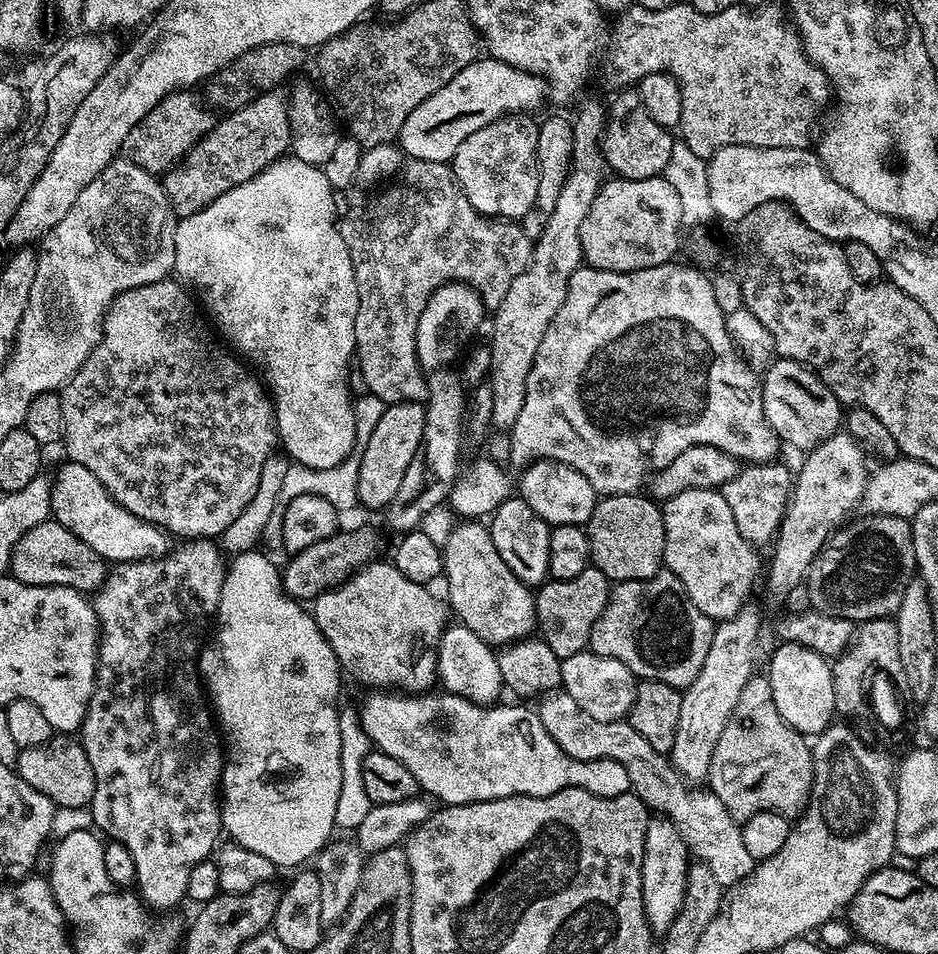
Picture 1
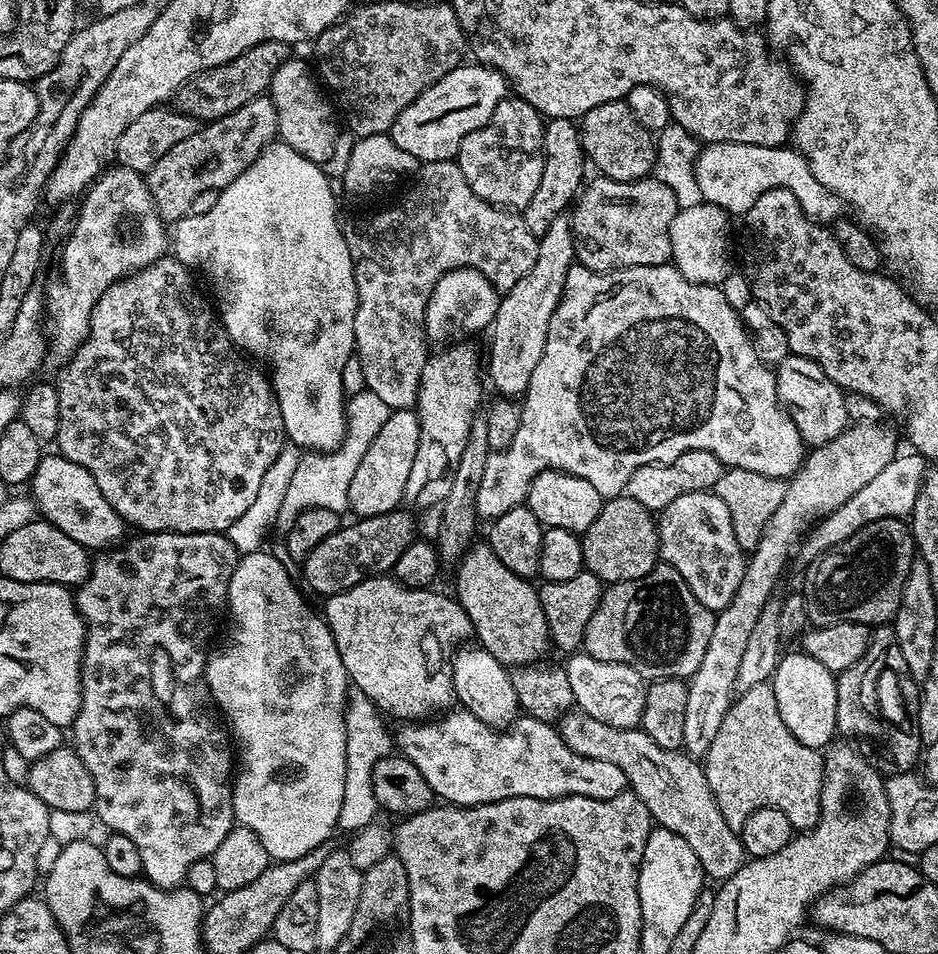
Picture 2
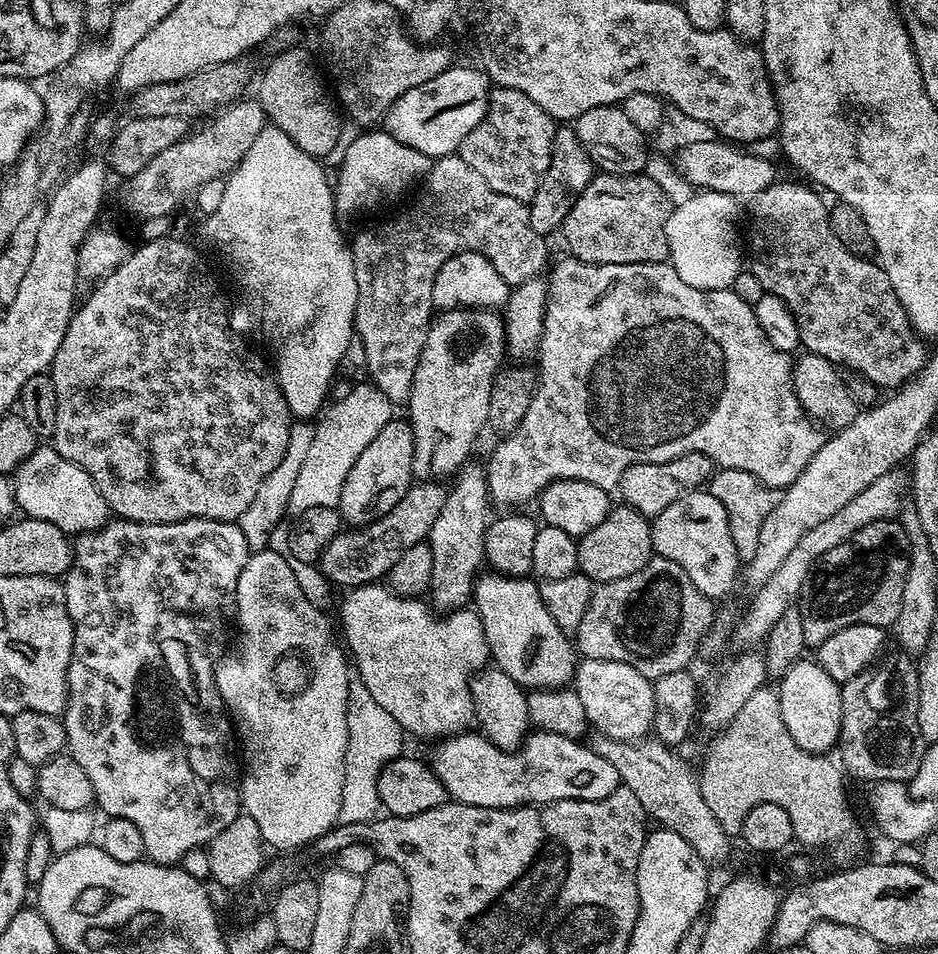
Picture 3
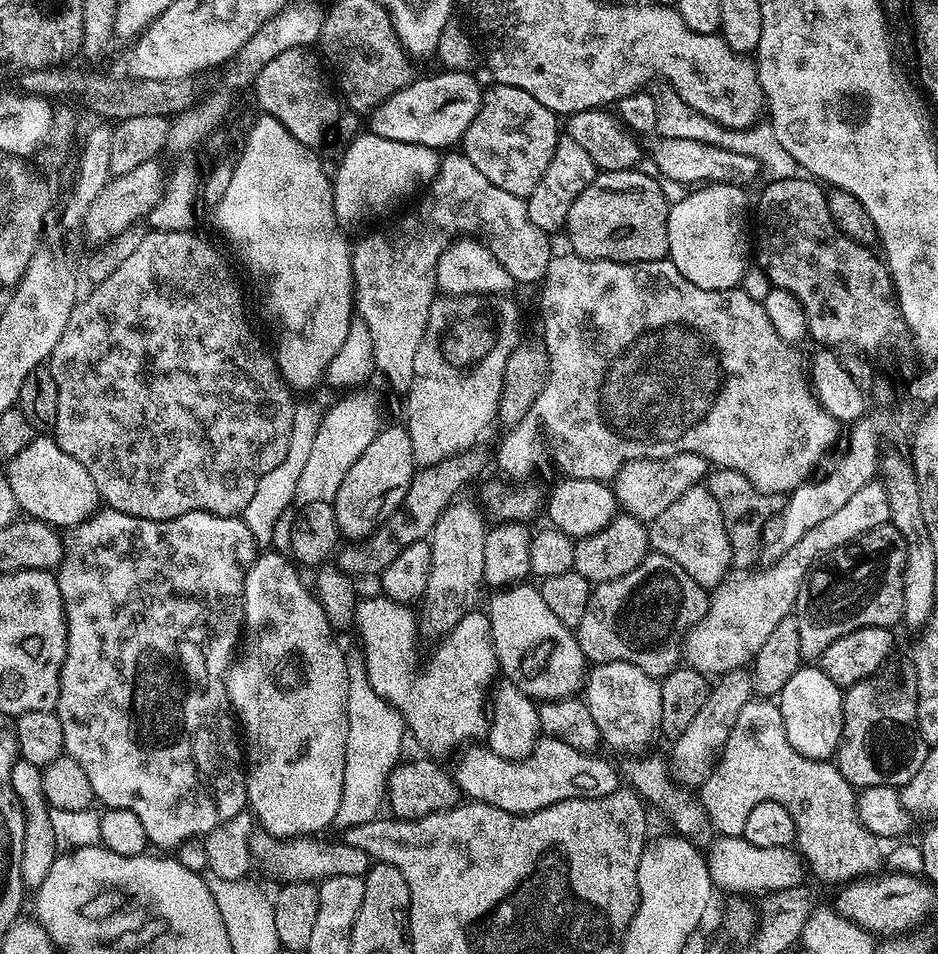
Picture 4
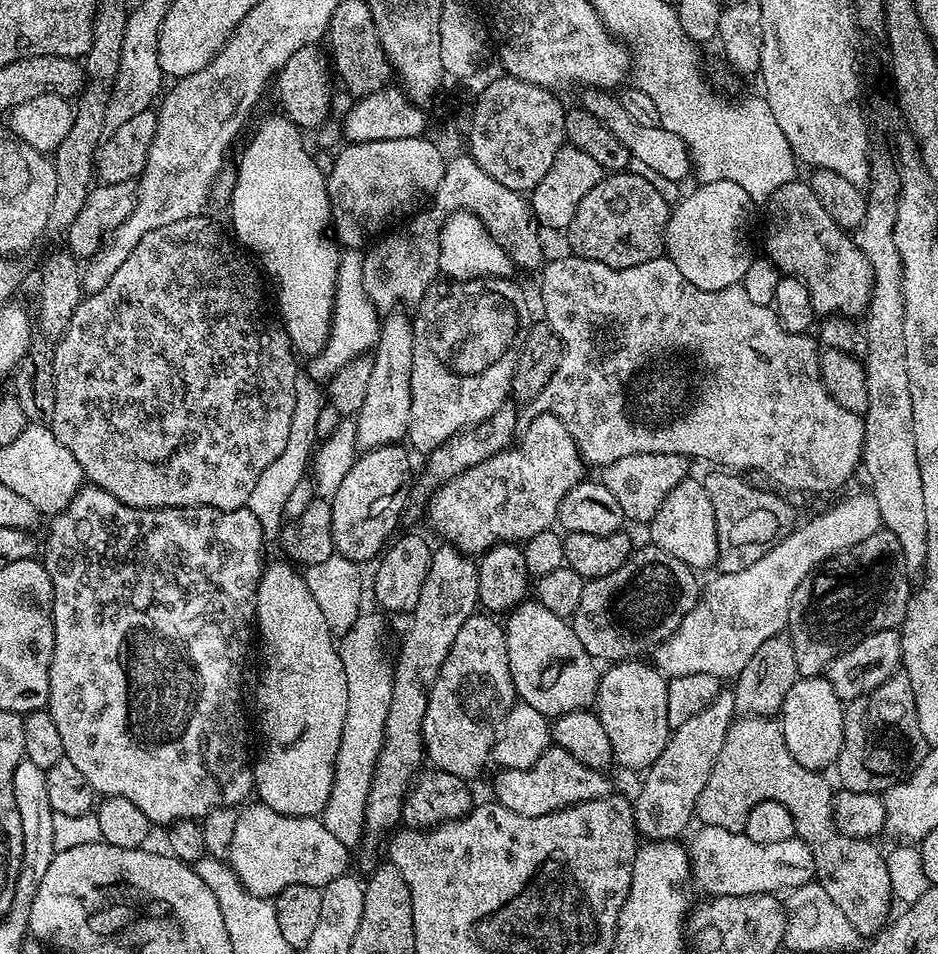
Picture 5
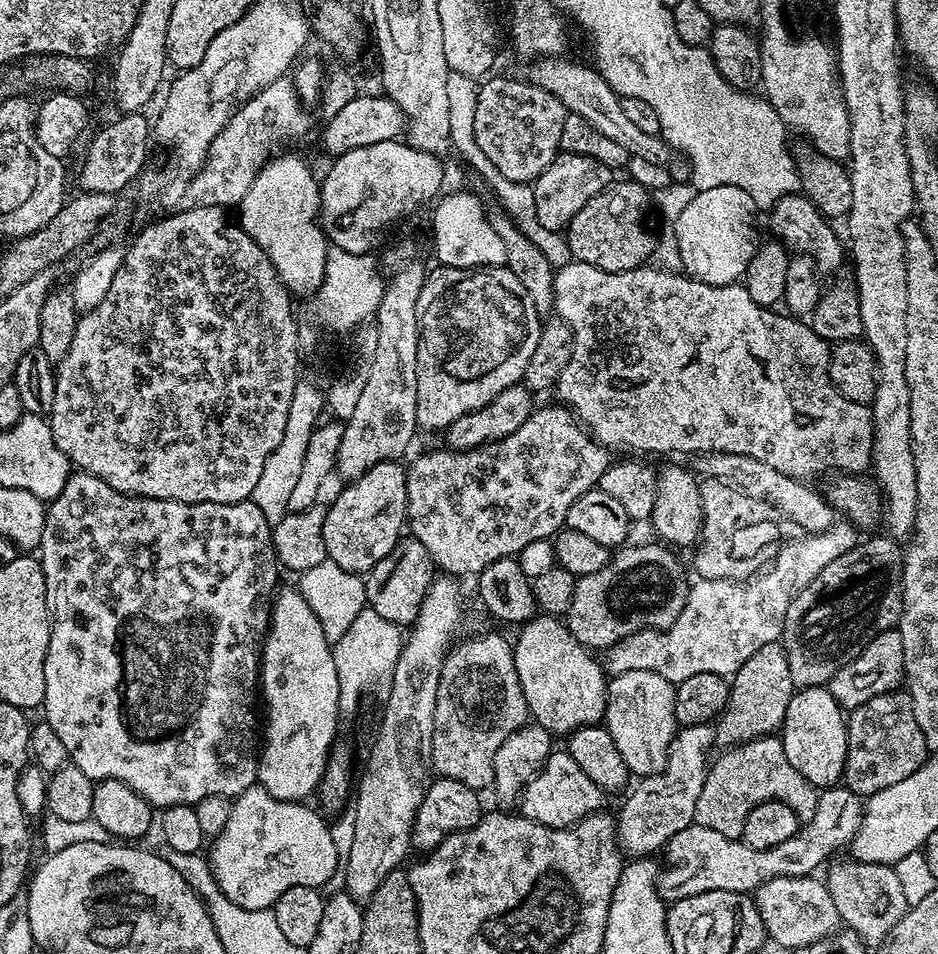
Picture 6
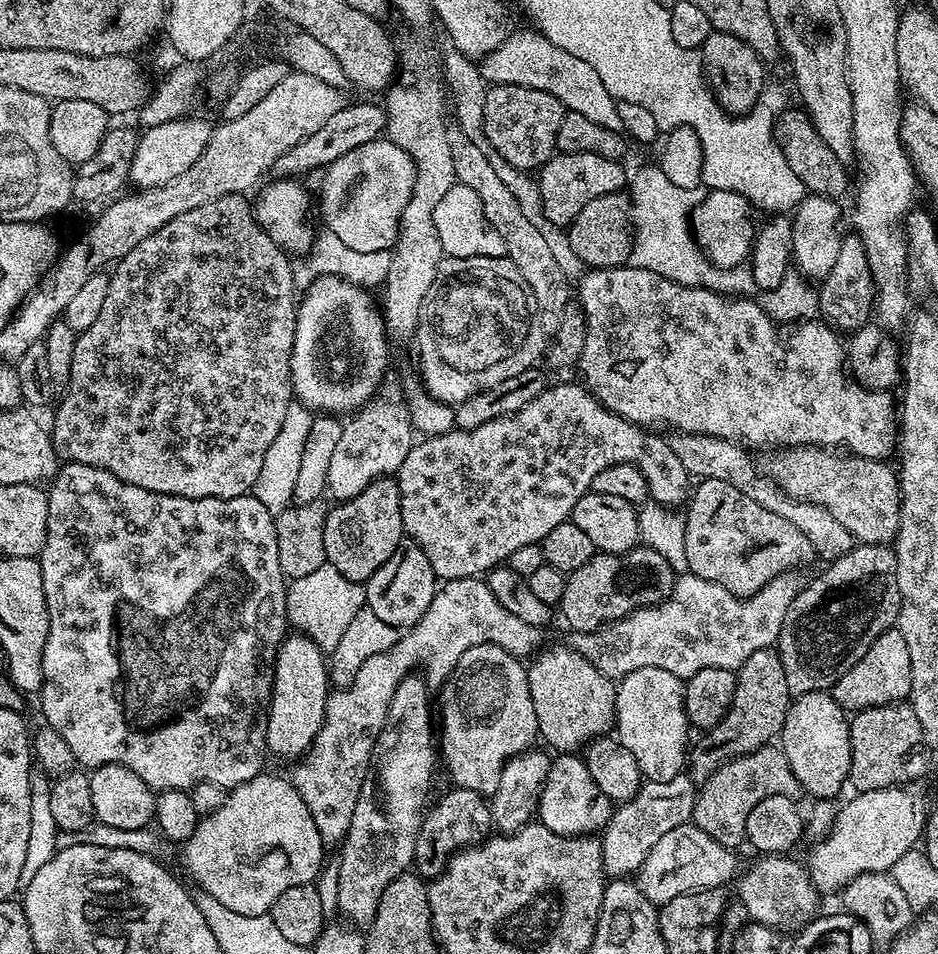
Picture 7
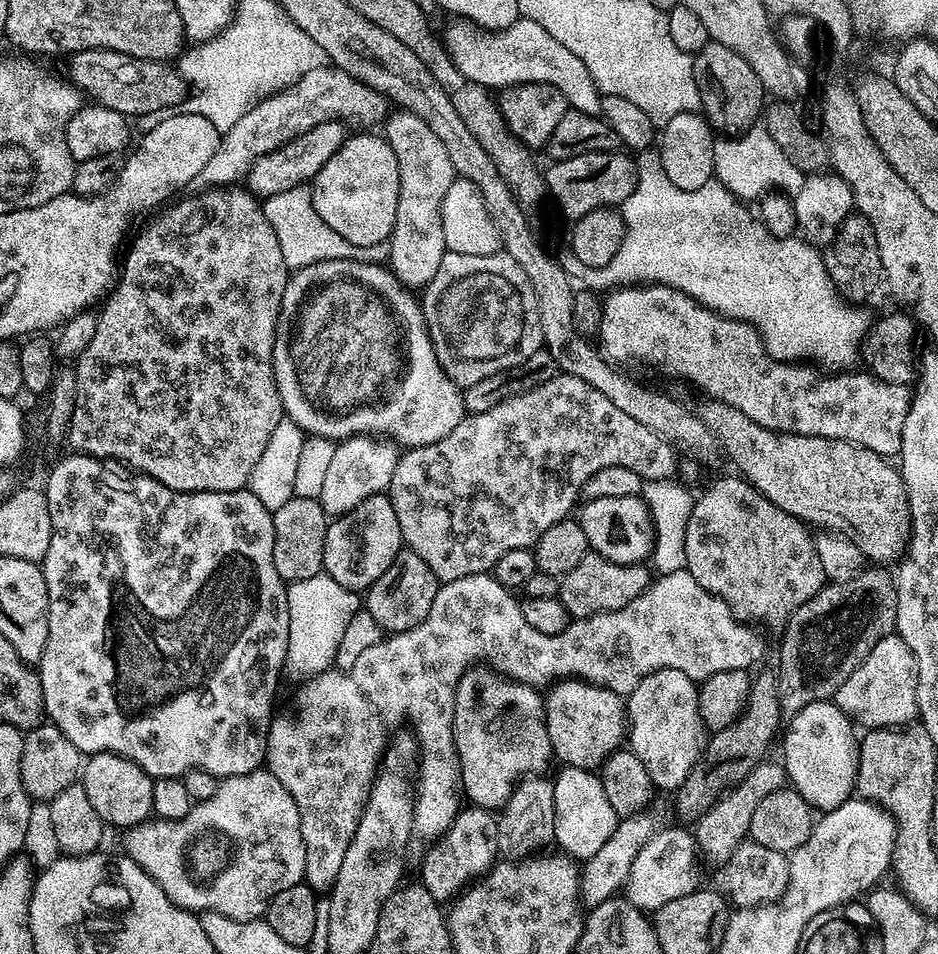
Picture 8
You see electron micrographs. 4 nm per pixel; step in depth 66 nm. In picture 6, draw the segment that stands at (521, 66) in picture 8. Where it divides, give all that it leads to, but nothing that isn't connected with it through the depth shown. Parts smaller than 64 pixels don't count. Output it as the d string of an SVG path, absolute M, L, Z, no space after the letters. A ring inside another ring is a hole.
M567 55L541 56L533 59L532 64L526 73L528 83L554 94L562 102L562 106L567 112L578 114L590 122L590 126L595 126L602 134L606 134L613 142L619 142L628 152L633 161L641 160L644 164L664 164L670 160L670 146L664 141L661 135L646 134L643 130L638 130L634 122L630 122L630 117L622 111L620 97L606 81L601 78L595 67L578 64L574 60L567 60Z

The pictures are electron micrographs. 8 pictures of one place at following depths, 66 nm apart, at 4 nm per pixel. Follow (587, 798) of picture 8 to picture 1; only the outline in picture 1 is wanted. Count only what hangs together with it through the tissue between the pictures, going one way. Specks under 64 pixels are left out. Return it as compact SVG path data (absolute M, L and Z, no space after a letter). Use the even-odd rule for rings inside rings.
M372 690L369 693L369 696L364 700L364 709L361 707L358 712L360 724L364 727L368 739L379 751L390 754L390 758L402 762L402 766L406 766L406 770L410 770L410 774L414 774L417 789L421 793L429 792L429 794L424 793L429 797L437 796L441 800L439 802L441 805L473 804L474 802L486 802L487 800L510 798L511 796L549 796L563 788L581 788L595 796L614 798L631 789L630 774L626 774L626 770L619 762L613 760L575 760L567 756L558 746L558 742L554 742L554 738L550 738L550 734L546 734L546 726L542 726L539 711L532 709L531 712L530 709L523 708L520 705L523 703L504 704L505 702L500 702L495 706L485 706L470 702L465 696L456 696L453 692L443 690L429 690L423 694L405 694L400 690Z

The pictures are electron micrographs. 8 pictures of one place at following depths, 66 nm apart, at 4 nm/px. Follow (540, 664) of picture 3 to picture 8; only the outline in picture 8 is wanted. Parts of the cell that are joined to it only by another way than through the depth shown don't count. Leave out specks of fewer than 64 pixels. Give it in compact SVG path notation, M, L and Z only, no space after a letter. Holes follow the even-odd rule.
M564 678L553 683L544 696L544 721L550 734L552 755L561 765L570 768L599 769L604 759L617 751L626 740L626 700L603 684L590 684L579 678Z

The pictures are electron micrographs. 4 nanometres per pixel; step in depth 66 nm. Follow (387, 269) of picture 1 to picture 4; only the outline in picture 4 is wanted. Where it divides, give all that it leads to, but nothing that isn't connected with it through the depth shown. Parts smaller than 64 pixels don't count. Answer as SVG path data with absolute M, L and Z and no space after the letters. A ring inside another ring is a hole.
M452 150L441 155L438 174L432 179L431 184L427 185L419 200L420 205L409 216L401 215L401 220L393 228L388 228L385 232L372 232L369 236L362 237L351 249L354 308L359 319L369 327L370 336L373 338L375 371L380 371L388 379L393 390L400 394L407 393L408 387L412 385L414 354L422 342L422 334L430 318L432 301L438 295L438 258L442 258L442 254L453 240L465 236L484 243L492 251L494 258L498 258L498 262L506 266L506 274L510 274L510 278L517 285L539 285L546 274L546 266L550 266L554 255L552 244L548 241L551 240L549 233L538 230L538 226L530 222L527 203L521 197L506 194L506 190L498 190L498 186L494 186L490 178L485 178L476 169L474 162L470 162L470 158L464 156L463 151Z

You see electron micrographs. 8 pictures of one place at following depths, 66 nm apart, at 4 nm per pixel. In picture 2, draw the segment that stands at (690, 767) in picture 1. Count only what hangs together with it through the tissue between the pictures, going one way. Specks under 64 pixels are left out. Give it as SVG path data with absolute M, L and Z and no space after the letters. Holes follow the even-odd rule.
M880 422L853 423L845 428L842 434L838 434L838 438L826 442L820 448L812 448L805 455L804 462L795 476L787 481L786 498L782 498L778 510L774 510L774 514L770 514L770 522L766 522L766 530L762 534L762 538L758 538L758 546L747 557L744 577L734 598L716 617L714 634L710 634L710 646L706 646L706 655L702 658L702 666L698 666L696 673L687 681L686 718L682 718L683 751L687 755L693 758L704 757L710 750L710 742L714 742L714 734L718 734L718 726L722 726L722 718L726 718L728 707L732 705L736 692L738 665L742 662L743 652L746 651L746 641L750 638L750 630L754 630L754 622L758 622L758 614L762 614L762 606L773 595L772 586L784 568L784 559L788 556L791 544L795 545L805 531L804 520L816 522L834 510L838 510L838 506L842 506L842 502L854 498L854 494L858 494L858 490L862 490L862 486L869 484L885 466L890 466L890 462L898 454L895 430L887 428L884 424L876 423Z

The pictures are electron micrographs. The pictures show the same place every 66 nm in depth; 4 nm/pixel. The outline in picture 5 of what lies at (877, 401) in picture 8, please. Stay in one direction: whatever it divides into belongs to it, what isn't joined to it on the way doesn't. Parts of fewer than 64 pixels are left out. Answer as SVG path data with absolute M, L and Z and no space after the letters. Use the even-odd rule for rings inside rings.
M575 254L567 255L560 256L557 260L549 259L539 273L540 304L544 307L542 316L560 339L562 350L557 369L546 383L545 389L534 399L534 406L537 413L549 412L551 416L557 416L563 422L566 430L570 430L580 455L589 465L603 466L618 462L618 458L626 458L626 454L639 452L678 454L693 461L713 460L716 463L713 465L724 470L761 472L766 479L777 484L777 489L789 488L792 492L832 492L835 488L842 487L858 472L864 454L863 415L846 410L829 394L820 377L821 349L817 341L813 337L812 341L811 335L784 329L782 322L776 317L775 308L758 306L758 302L753 302L746 295L743 286L720 290L699 289L682 276L681 271L667 255L650 262L642 262L642 266L629 268L611 268L602 262L587 260Z

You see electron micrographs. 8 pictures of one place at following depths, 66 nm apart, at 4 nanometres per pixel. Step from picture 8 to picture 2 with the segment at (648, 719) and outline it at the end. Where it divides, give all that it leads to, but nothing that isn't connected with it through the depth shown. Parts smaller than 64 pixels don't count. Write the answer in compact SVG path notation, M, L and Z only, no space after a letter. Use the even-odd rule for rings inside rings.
M580 650L567 657L566 671L570 680L570 690L574 690L575 707L581 712L598 718L606 726L635 728L639 725L644 709L646 681L633 668L625 664L602 662Z

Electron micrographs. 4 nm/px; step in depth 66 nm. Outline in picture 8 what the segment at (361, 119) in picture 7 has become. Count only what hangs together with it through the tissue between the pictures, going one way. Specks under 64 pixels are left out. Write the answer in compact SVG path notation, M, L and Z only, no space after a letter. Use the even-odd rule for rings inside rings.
M343 120L322 122L314 126L314 130L306 130L306 134L286 142L278 150L270 150L270 154L258 158L252 164L246 177L247 191L257 198L267 198L307 185L318 174L318 170L322 170L322 166L326 166L326 162L330 162L330 158L338 154L344 141L349 138L350 132L344 128L347 127Z

